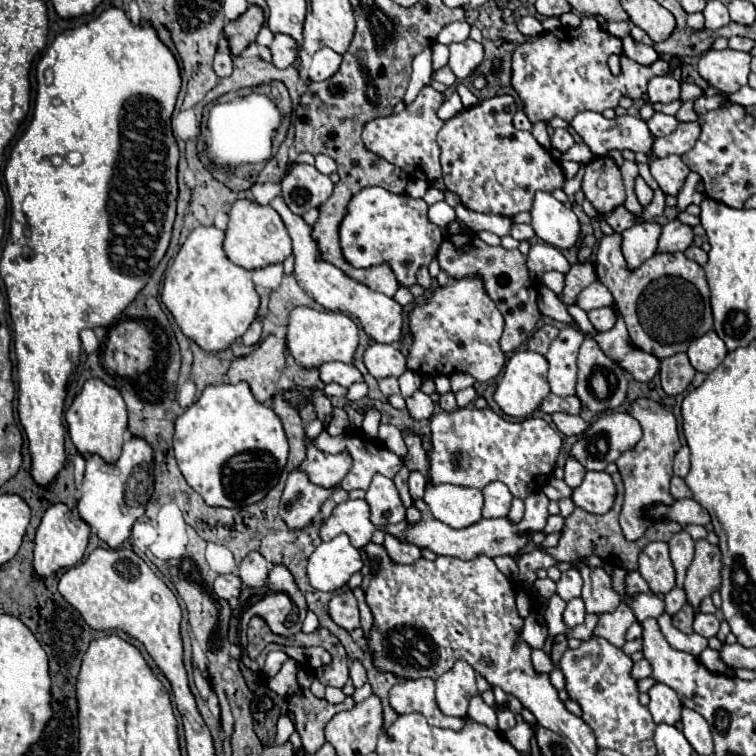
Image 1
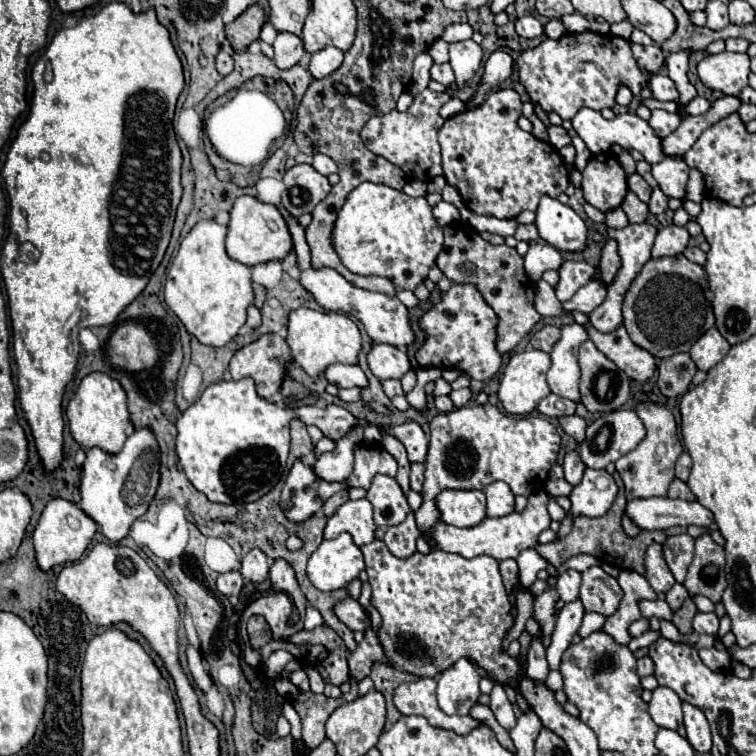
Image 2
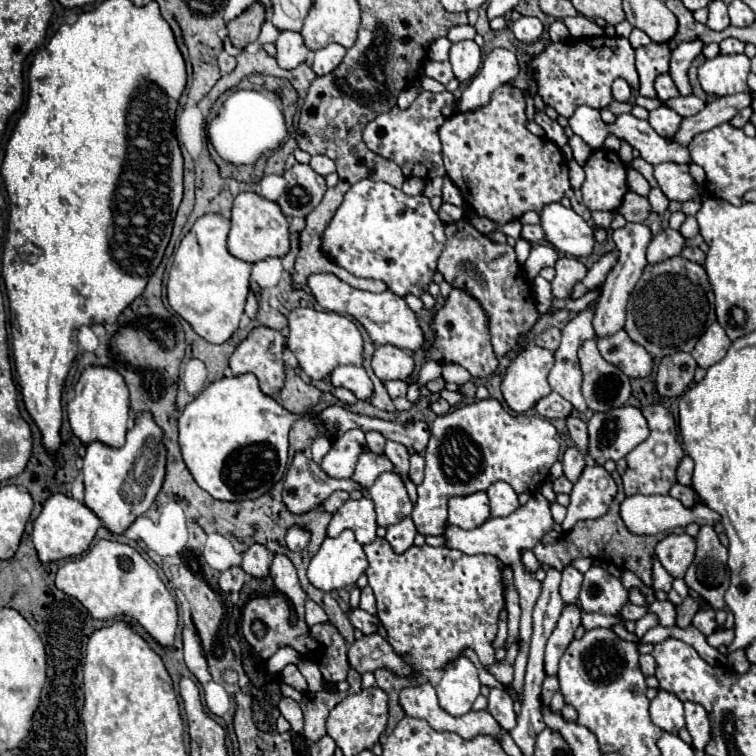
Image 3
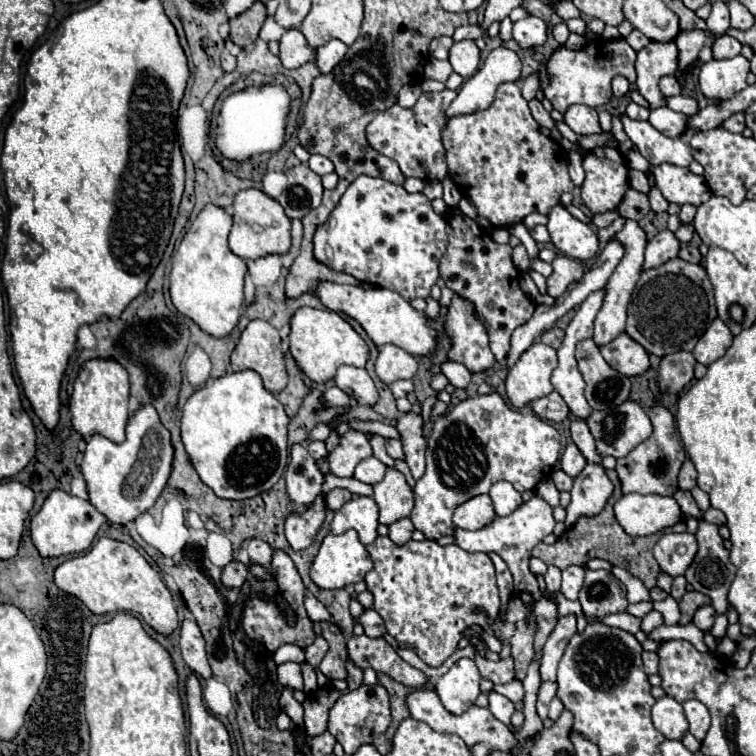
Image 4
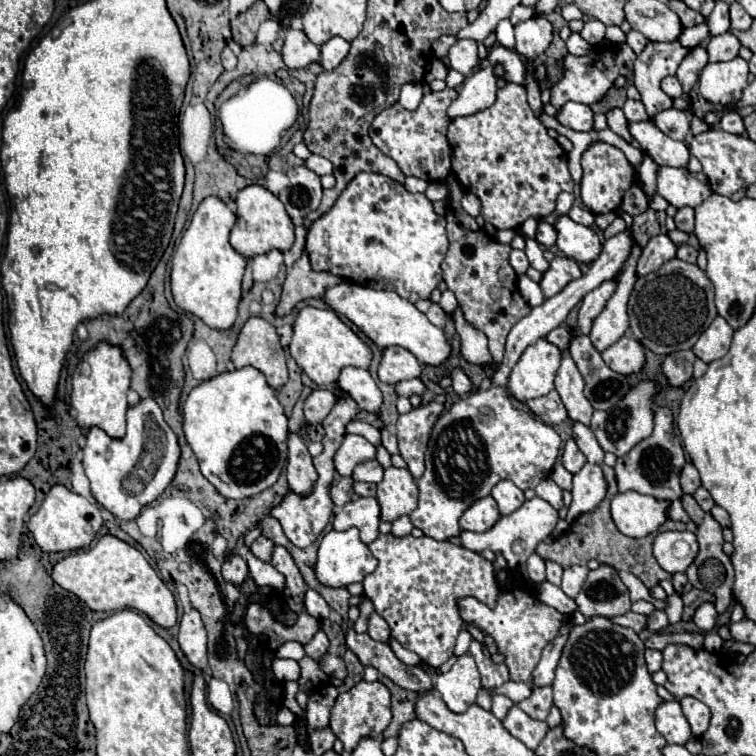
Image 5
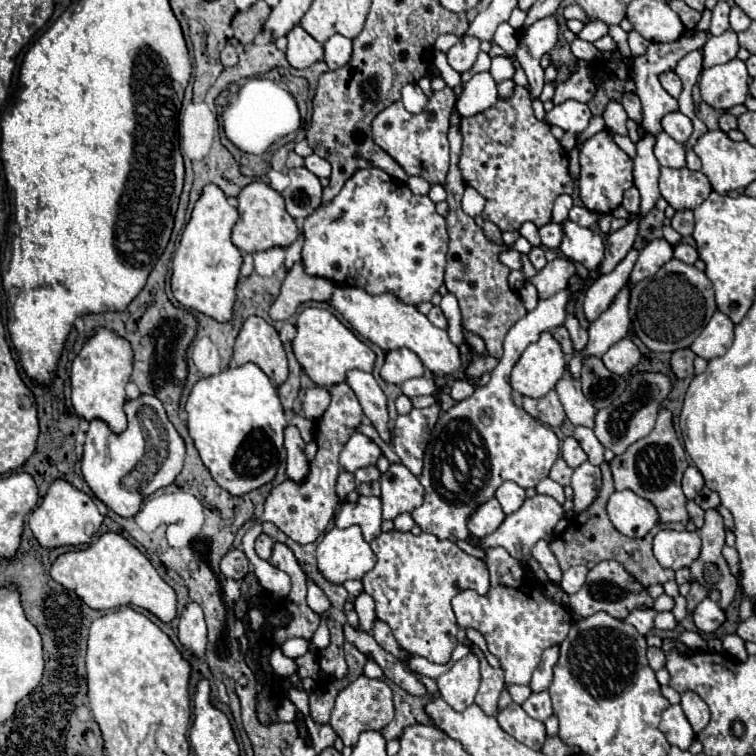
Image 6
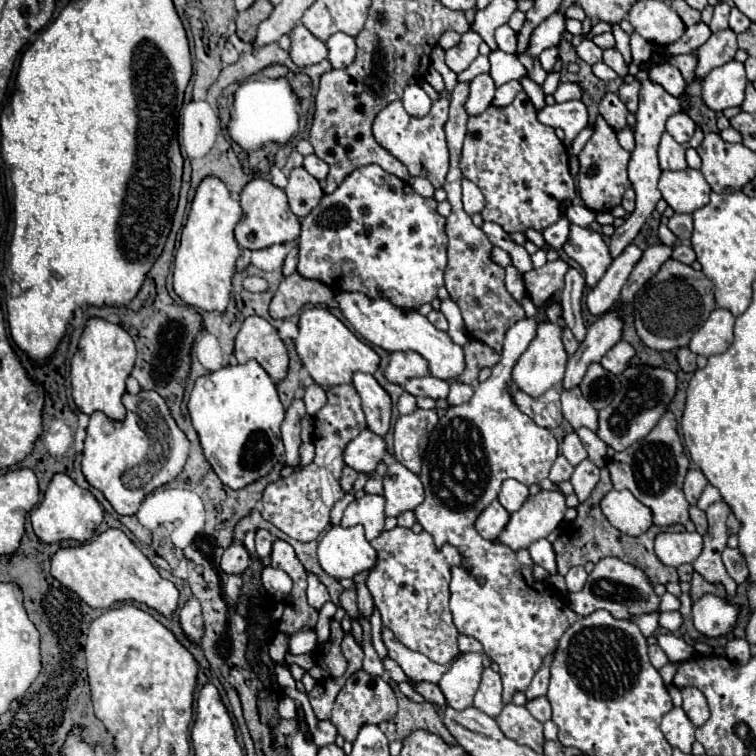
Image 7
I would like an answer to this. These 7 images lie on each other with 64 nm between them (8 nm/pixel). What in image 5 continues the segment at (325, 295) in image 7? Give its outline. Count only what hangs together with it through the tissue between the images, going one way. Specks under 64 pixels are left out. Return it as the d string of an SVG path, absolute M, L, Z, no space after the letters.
M306 252L294 262L292 270L286 276L282 298L274 310L276 316L288 316L298 302L310 300L310 298L322 298L324 292L336 284L344 282L338 276L332 276L328 272L314 272L310 268Z

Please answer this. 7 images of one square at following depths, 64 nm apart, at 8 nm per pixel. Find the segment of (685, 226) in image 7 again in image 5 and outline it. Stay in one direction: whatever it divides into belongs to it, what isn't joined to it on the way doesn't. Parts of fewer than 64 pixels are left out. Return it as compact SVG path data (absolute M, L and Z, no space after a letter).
M680 208L674 216L674 222L676 222L678 230L692 234L694 232L694 210L692 208Z

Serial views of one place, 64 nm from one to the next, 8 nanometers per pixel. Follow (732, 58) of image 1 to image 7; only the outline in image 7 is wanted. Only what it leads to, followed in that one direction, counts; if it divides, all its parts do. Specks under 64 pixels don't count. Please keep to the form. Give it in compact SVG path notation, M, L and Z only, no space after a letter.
M732 60L724 66L714 68L702 80L702 100L708 108L722 112L724 108L740 106L744 102L744 88L746 88L746 72L744 64Z

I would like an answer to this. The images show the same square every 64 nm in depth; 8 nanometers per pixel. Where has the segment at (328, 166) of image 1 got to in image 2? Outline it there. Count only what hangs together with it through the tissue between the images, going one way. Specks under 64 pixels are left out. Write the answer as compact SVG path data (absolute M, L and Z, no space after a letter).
M316 154L316 156L314 156L312 166L314 166L320 174L324 174L324 176L328 176L328 174L336 172L336 164L334 164L334 160L332 160L332 158L328 158L328 156L324 156L324 154Z

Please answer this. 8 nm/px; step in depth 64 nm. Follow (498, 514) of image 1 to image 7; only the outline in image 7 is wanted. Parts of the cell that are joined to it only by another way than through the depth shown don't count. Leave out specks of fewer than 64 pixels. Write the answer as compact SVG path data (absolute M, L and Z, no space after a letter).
M504 480L502 484L502 490L498 494L498 502L512 514L516 512L524 500L528 498L528 486L518 482L518 480Z

